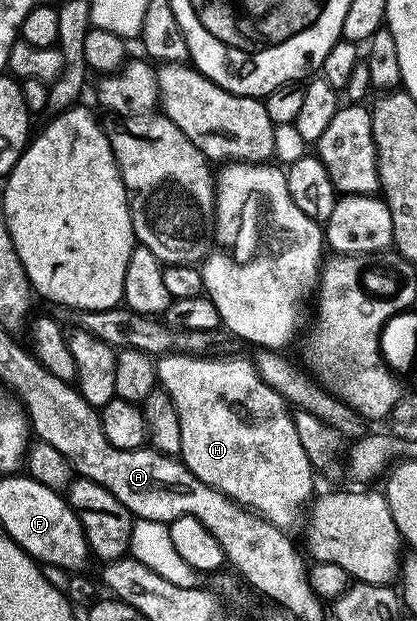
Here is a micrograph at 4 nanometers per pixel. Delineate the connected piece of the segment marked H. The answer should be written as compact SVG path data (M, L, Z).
M165 355L156 362L160 388L171 395L175 411L179 411L181 428L180 460L207 487L225 493L238 505L258 513L266 521L288 530L297 517L301 504L314 496L313 464L299 443L299 431L295 431L290 406L257 373L252 360L213 361L209 357Z

